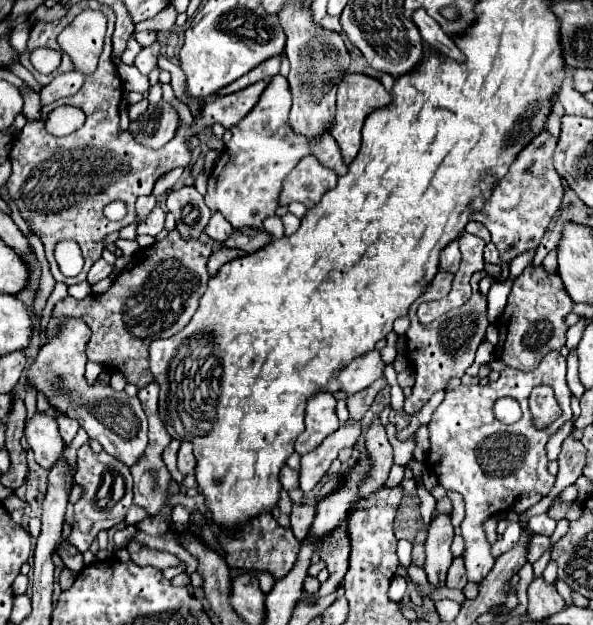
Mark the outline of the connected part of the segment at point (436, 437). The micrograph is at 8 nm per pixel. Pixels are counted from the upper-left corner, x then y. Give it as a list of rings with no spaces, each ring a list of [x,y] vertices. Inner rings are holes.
[[[549,352],[531,372],[507,368],[501,372],[501,378],[489,386],[459,384],[457,388],[445,392],[443,402],[433,412],[433,418],[429,422],[431,448],[427,454],[427,466],[437,474],[439,486],[463,496],[467,508],[467,516],[461,524],[461,536],[465,540],[463,560],[467,578],[471,582],[479,584],[495,564],[483,522],[491,516],[501,516],[503,512],[511,510],[523,492],[535,490],[549,494],[553,488],[555,476],[551,476],[547,470],[549,460],[545,456],[545,444],[567,420],[571,420],[571,392],[565,382],[565,358],[559,352]],[[539,384],[547,384],[555,390],[555,398],[563,410],[555,426],[549,426],[545,430],[537,430],[533,426],[527,406],[531,388]],[[501,396],[509,396],[519,402],[523,414],[515,424],[503,424],[495,418],[493,402],[497,402]]]

